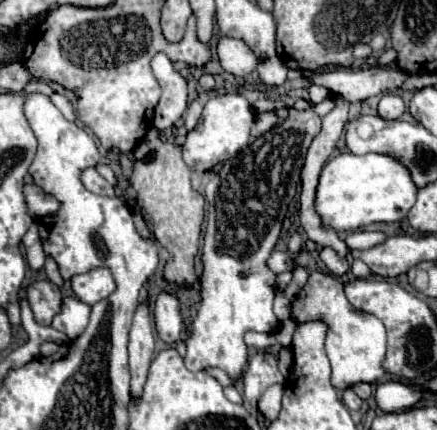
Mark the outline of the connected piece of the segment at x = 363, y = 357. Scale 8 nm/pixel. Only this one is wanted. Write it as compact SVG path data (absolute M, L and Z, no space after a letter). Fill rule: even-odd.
M323 271L309 273L305 287L291 303L291 319L295 323L307 323L307 319L327 319L325 351L331 361L331 383L335 389L347 389L353 383L375 383L383 375L381 361L385 357L385 327L369 313L357 311L343 293L343 283Z

